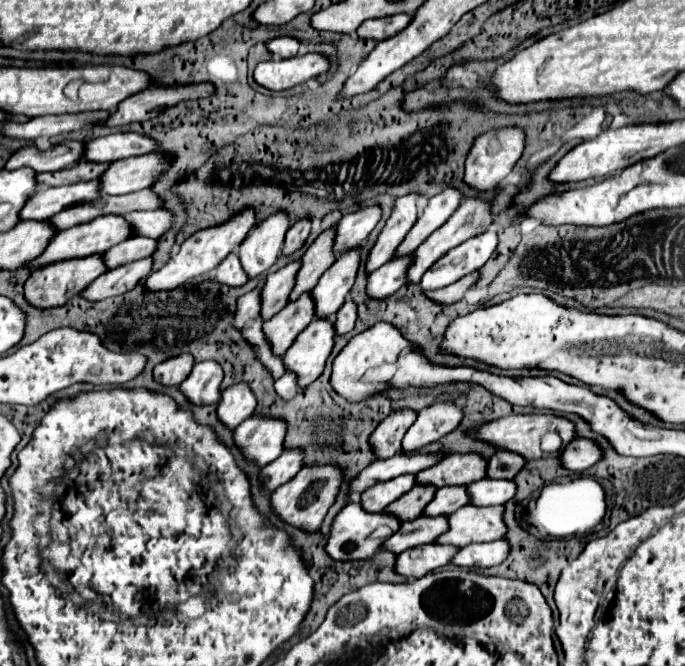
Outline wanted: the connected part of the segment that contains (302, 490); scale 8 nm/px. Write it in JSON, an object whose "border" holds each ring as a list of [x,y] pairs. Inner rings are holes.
{"border":[[[314,466],[314,468],[302,468],[290,482],[280,486],[272,496],[270,496],[270,508],[272,512],[286,524],[300,528],[304,532],[318,532],[324,514],[332,506],[338,488],[340,488],[340,470],[336,466]]]}

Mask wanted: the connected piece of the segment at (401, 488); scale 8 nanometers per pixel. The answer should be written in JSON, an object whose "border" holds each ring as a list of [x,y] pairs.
{"border":[[[404,474],[398,476],[396,480],[388,480],[388,482],[380,482],[372,488],[368,488],[362,496],[360,496],[360,506],[366,512],[382,512],[390,502],[398,500],[402,494],[410,492],[414,486],[414,476],[412,474]]]}

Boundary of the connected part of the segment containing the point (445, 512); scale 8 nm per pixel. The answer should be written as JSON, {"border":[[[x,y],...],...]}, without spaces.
{"border":[[[444,486],[436,490],[436,496],[430,500],[428,508],[422,514],[426,516],[450,516],[458,508],[468,504],[468,494],[464,486]]]}

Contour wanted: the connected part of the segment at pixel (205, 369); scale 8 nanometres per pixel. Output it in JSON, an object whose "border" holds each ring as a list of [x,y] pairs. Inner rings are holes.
{"border":[[[206,360],[194,364],[190,376],[180,384],[180,392],[194,406],[216,404],[220,400],[222,368],[220,364]]]}

